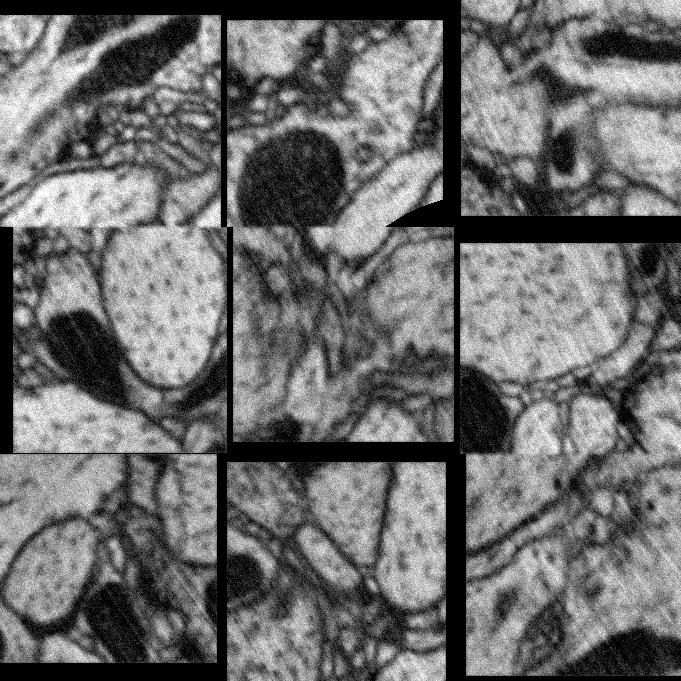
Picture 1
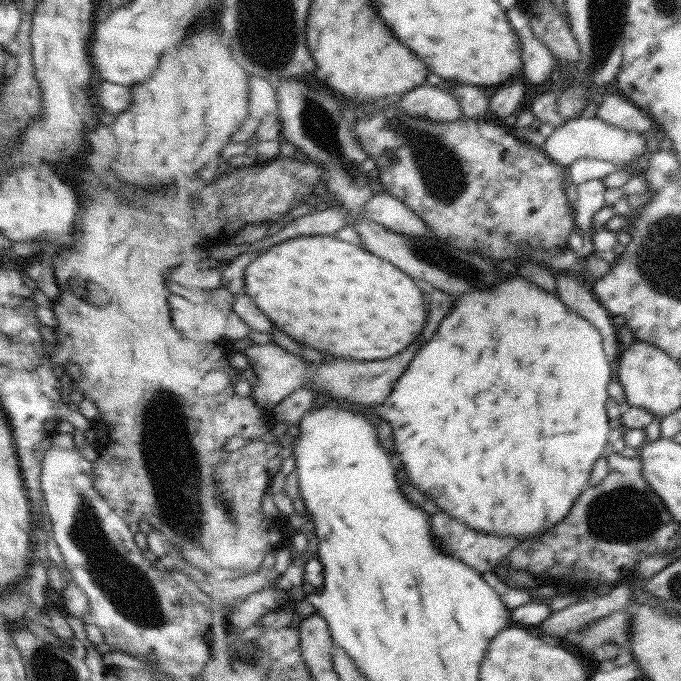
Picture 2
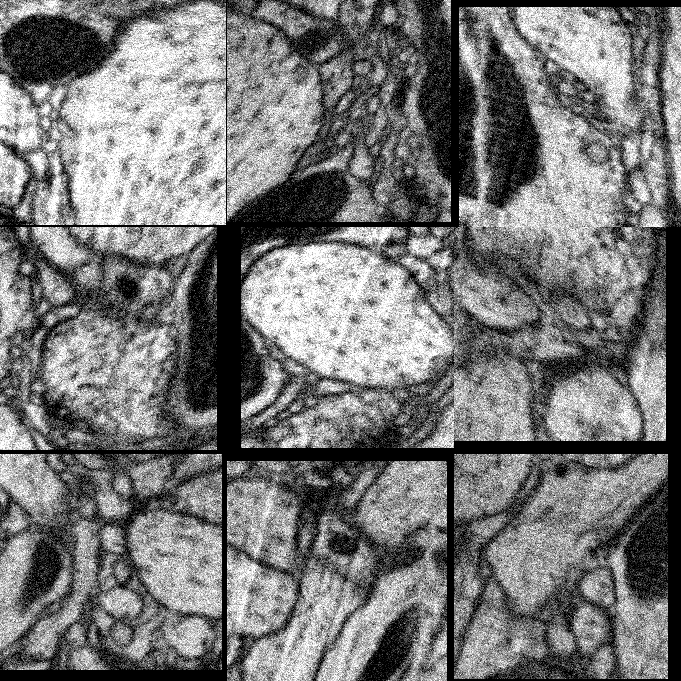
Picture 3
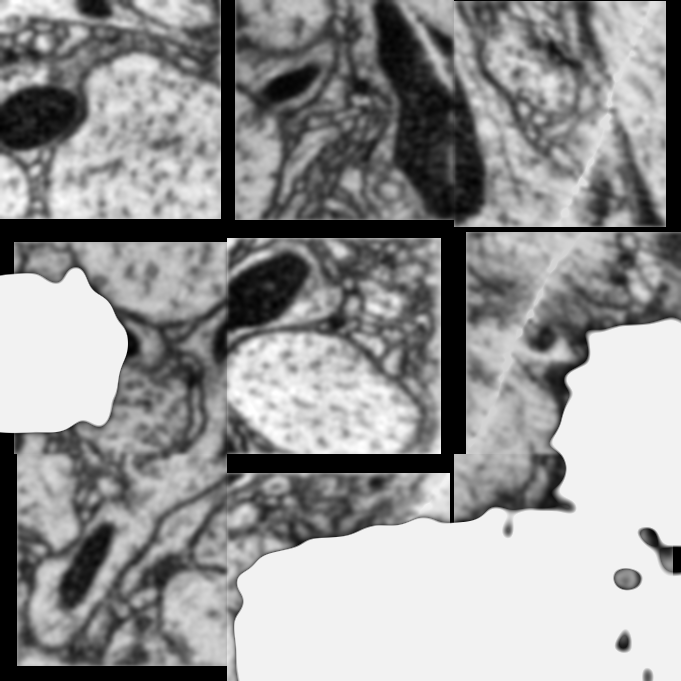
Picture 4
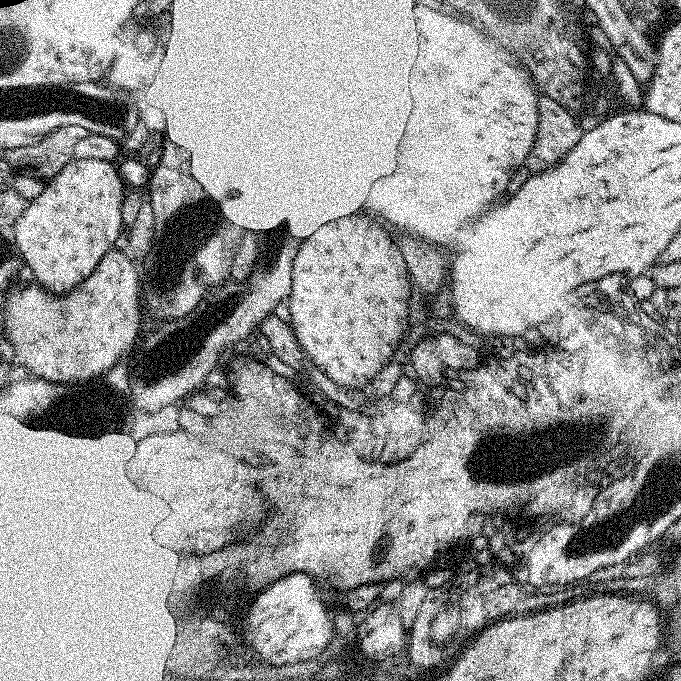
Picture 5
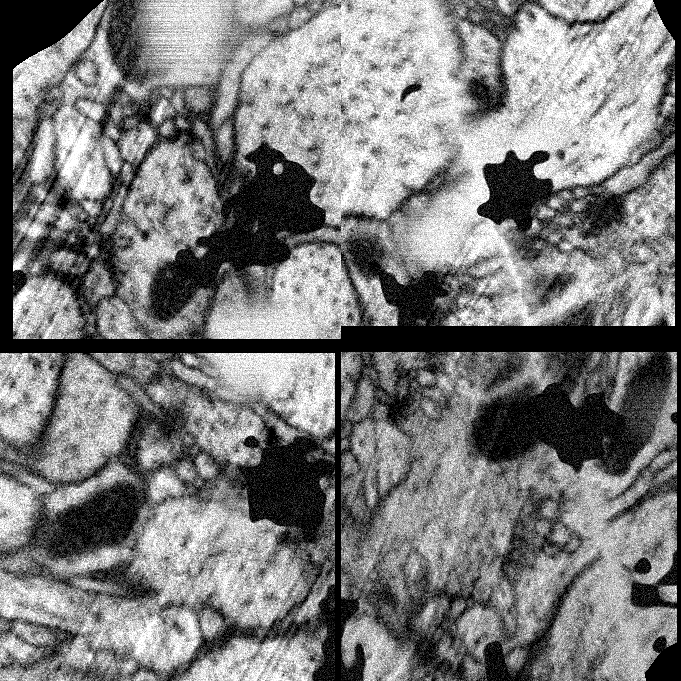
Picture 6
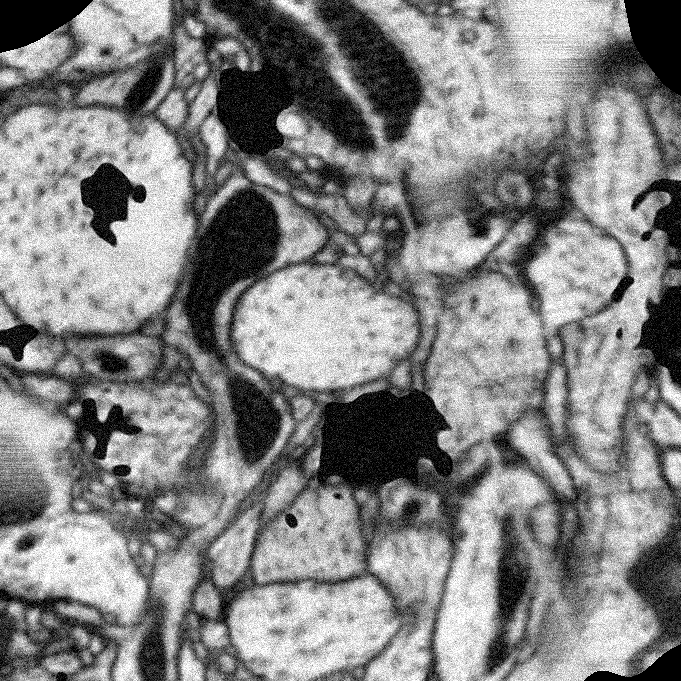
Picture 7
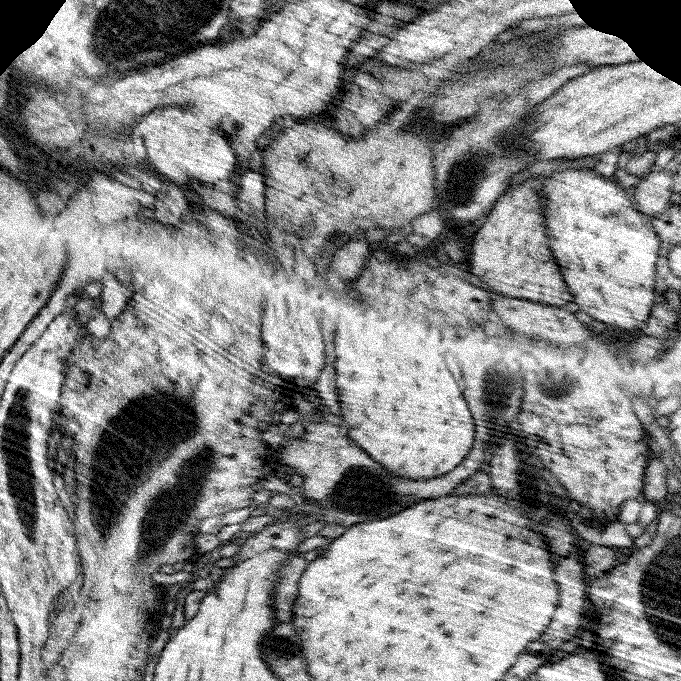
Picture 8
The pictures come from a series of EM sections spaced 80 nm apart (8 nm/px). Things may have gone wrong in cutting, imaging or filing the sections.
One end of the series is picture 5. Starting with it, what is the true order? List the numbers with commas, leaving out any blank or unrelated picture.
5, 2, 6, 8, 1, 3, 7, 4

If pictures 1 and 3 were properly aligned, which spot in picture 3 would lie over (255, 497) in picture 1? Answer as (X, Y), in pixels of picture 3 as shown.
(315, 428)

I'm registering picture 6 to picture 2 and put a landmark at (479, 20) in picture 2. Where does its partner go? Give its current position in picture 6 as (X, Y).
(19, 319)

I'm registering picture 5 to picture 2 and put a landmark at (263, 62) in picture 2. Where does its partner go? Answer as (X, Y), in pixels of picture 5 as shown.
(124, 421)

